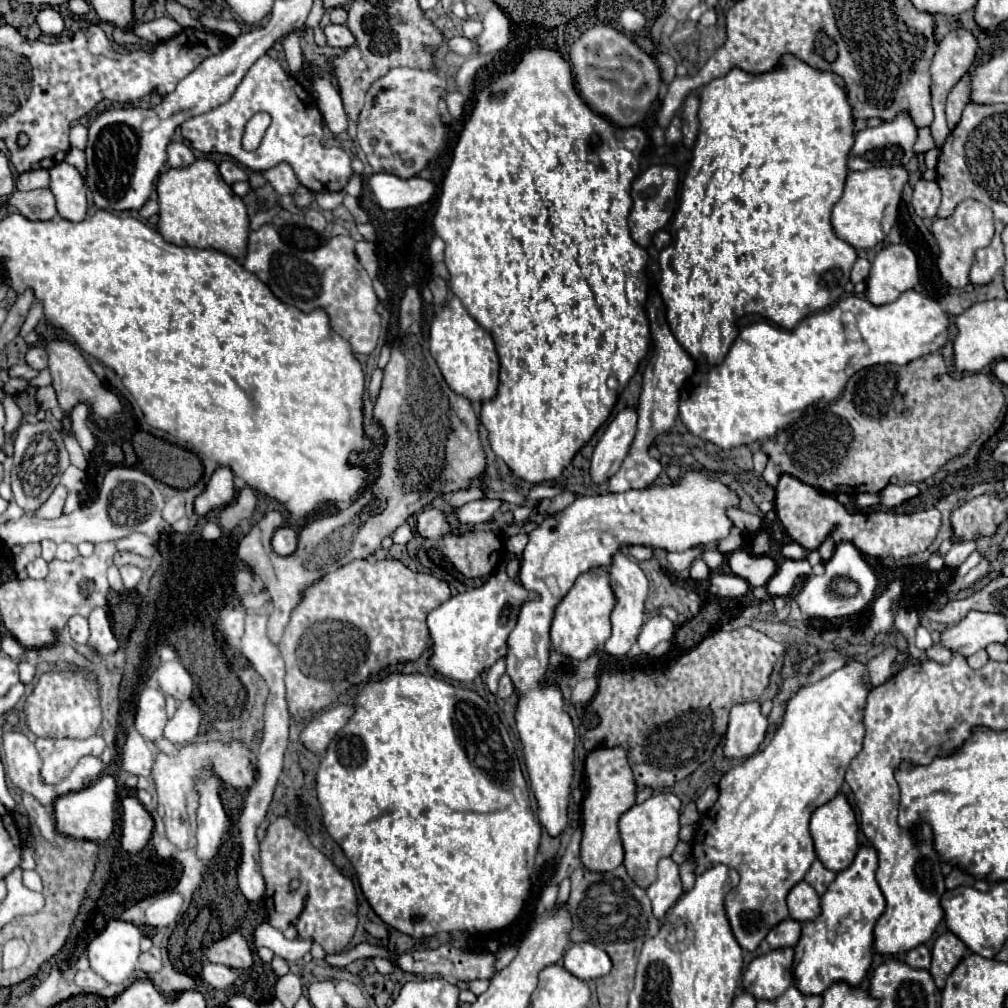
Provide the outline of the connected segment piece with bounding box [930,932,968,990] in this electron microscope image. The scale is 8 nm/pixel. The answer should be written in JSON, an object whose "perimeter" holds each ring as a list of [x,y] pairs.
{"perimeter":[[[952,932],[942,934],[932,948],[932,968],[930,974],[936,982],[936,986],[942,990],[948,974],[956,968],[956,964],[968,954],[968,948],[962,944],[960,938],[956,938]]]}

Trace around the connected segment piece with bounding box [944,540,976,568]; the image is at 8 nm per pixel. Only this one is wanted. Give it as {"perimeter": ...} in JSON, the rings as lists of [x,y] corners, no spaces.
{"perimeter":[[[976,540],[962,542],[962,544],[954,544],[950,548],[950,552],[944,556],[944,564],[948,568],[956,568],[956,566],[960,566],[972,554],[972,550],[976,550]]]}

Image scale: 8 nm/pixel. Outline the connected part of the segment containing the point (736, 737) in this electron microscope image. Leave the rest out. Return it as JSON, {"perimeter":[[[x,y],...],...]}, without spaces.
{"perimeter":[[[750,700],[730,710],[730,724],[724,736],[724,754],[728,758],[752,756],[768,734],[768,716],[760,712],[760,702]]]}

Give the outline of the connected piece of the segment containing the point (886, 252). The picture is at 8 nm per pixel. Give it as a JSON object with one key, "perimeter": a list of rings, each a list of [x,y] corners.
{"perimeter":[[[890,244],[882,248],[866,280],[866,298],[876,304],[894,302],[902,292],[912,290],[918,282],[918,260],[910,246]]]}

